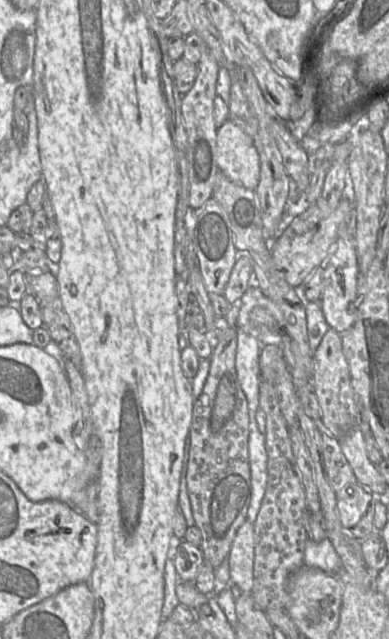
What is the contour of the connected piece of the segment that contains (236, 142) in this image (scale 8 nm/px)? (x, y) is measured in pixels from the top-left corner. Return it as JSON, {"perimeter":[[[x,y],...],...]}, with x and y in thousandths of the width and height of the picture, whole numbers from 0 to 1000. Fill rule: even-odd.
{"perimeter":[[[594,188],[558,203],[555,252],[568,268],[594,283],[643,297],[656,297],[668,282],[668,246],[650,218]]]}

